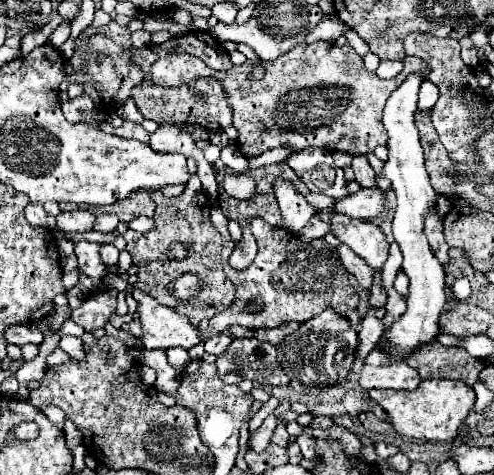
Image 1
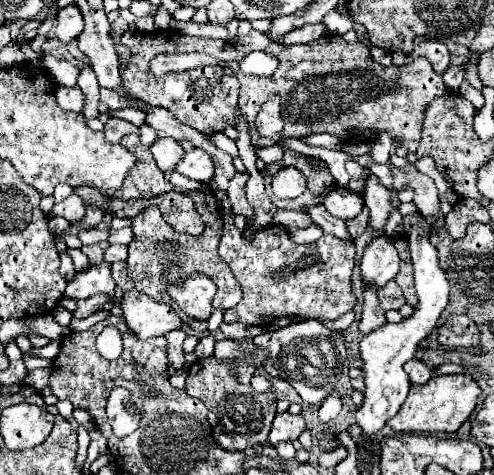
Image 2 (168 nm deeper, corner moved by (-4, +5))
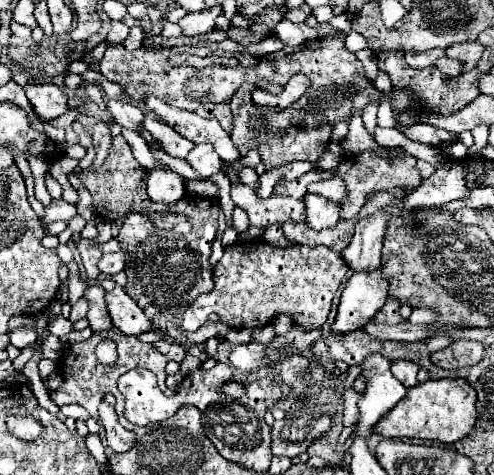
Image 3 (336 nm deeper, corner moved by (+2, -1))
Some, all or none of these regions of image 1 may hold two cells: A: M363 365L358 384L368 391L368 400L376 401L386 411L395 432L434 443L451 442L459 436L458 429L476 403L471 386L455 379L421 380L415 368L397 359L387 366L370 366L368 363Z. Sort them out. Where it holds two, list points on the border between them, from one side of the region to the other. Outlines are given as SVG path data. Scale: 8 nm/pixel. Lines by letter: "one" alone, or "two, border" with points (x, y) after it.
A: two, border (421, 380), (418, 385), (411, 389), (371, 387), (367, 390)

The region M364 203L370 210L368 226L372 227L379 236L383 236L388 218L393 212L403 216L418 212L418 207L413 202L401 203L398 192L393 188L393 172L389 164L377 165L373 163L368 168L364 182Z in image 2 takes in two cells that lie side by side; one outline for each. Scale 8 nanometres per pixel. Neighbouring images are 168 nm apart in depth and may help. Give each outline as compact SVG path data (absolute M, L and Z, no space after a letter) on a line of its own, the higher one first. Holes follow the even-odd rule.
M373 163L373 165L368 168L368 173L376 175L380 183L382 183L382 186L386 187L386 189L390 191L391 201L394 205L401 203L397 197L398 192L393 188L393 172L392 167L389 164L377 165L376 163Z
M367 173L363 187L364 203L370 210L368 226L370 225L379 236L383 236L382 231L385 231L391 213L398 212L407 216L418 212L418 207L413 202L394 205L390 191L382 186L376 175Z

